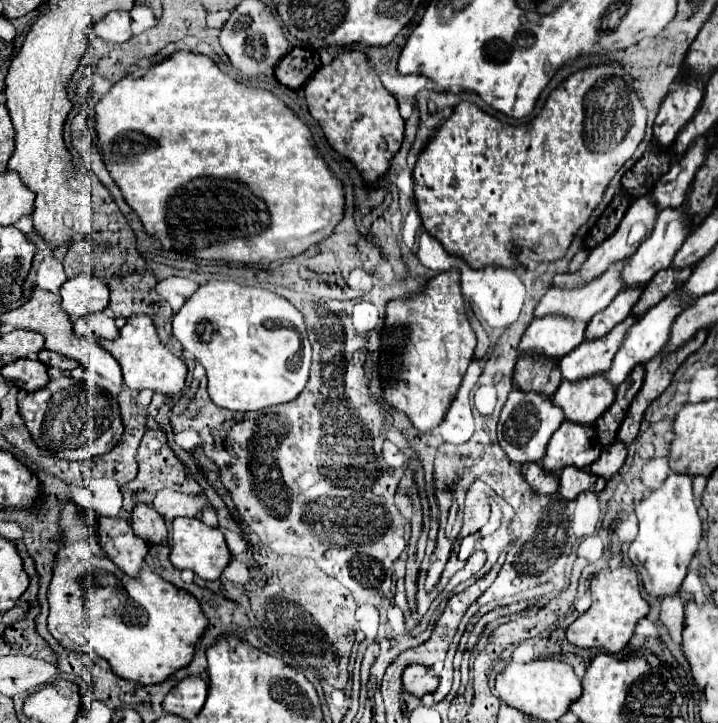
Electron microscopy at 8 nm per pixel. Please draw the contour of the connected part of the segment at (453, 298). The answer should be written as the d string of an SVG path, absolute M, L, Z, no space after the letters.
M456 268L430 278L422 290L410 296L390 300L386 304L378 360L384 404L404 412L418 432L432 432L444 420L474 348L476 334L466 316Z

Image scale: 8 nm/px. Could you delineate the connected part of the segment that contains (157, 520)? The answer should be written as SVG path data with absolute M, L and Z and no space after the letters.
M136 504L130 524L134 528L134 534L148 542L162 542L168 534L164 518L150 504Z

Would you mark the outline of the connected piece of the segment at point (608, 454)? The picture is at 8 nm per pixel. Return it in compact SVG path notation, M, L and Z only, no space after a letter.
M614 442L612 446L602 450L600 458L590 466L590 472L594 476L610 480L622 468L624 460L626 460L626 446L620 442Z

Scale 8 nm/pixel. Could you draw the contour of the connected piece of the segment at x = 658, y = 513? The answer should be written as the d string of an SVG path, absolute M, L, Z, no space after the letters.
M670 472L660 488L652 490L638 502L636 516L640 522L640 532L630 544L628 554L636 566L640 582L652 596L668 596L678 592L686 576L686 568L702 538L702 518L698 516L698 506L694 504L692 476Z

